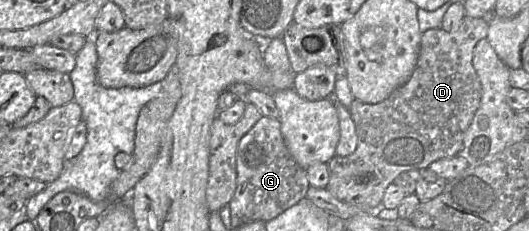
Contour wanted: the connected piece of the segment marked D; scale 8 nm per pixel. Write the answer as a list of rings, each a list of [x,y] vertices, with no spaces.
[[[465,16],[455,32],[442,28],[429,29],[421,35],[418,60],[409,80],[382,102],[366,104],[353,99],[349,112],[355,123],[356,150],[345,157],[335,155],[329,162],[328,191],[338,200],[357,205],[366,211],[381,207],[386,188],[402,172],[427,168],[432,162],[454,157],[463,148],[463,136],[479,108],[482,86],[473,67],[476,44],[486,38],[487,17]]]

